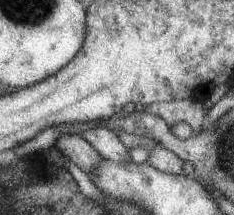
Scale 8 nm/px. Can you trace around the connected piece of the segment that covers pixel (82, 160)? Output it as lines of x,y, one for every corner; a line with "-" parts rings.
63,133
57,138
54,146
68,159
71,159
88,176
103,160
102,156
81,135

